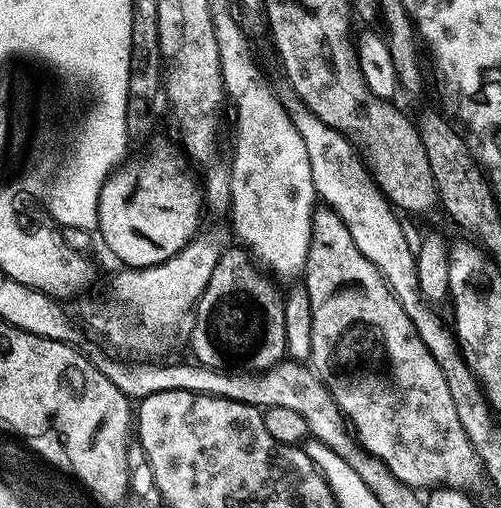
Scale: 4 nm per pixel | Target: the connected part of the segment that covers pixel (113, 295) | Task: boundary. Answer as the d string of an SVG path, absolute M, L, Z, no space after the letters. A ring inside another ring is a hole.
M204 235L196 236L184 249L177 251L168 261L160 265L149 265L143 268L123 267L120 273L111 281L107 289L107 298L104 301L91 301L87 305L87 321L112 345L120 349L120 354L131 359L159 359L167 349L175 328L183 321L183 316L194 310L199 297L209 283L209 275L213 275L213 267L217 267L220 245L210 241Z

